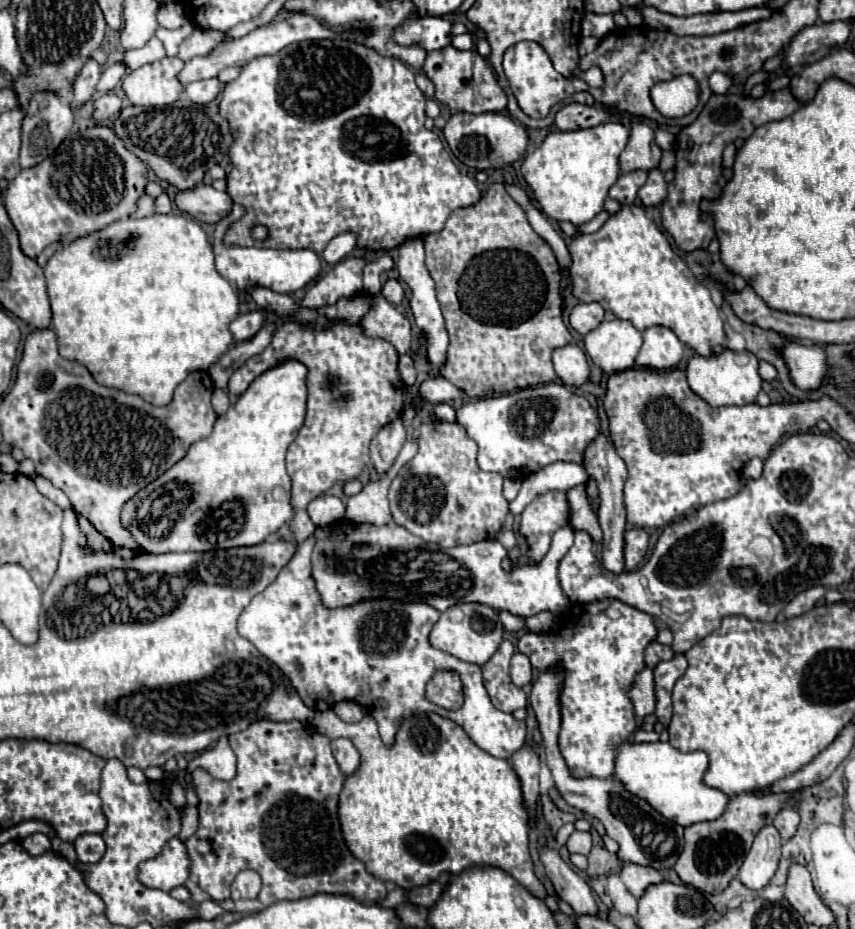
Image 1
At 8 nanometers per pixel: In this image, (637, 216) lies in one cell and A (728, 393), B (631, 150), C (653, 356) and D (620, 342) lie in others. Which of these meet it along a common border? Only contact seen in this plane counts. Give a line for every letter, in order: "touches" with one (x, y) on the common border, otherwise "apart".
A: touches (710, 355)
B: apart
C: touches (669, 329)
D: touches (631, 323)

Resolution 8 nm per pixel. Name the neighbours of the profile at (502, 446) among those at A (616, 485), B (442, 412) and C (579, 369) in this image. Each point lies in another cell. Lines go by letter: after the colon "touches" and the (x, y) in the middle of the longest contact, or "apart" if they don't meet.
A: touches (587, 446)
B: touches (456, 414)
C: touches (565, 384)

